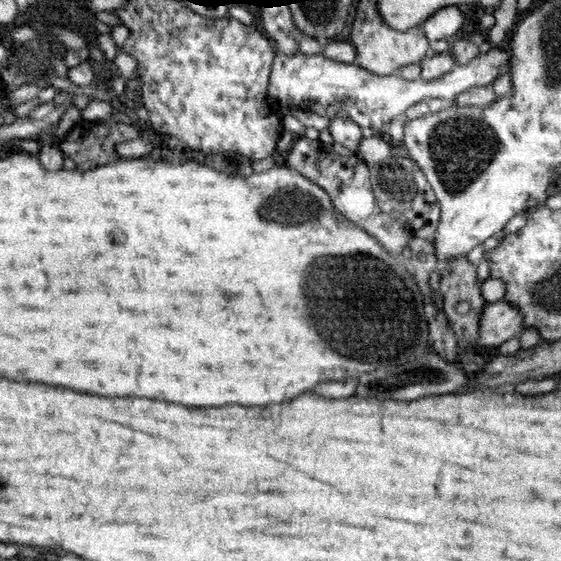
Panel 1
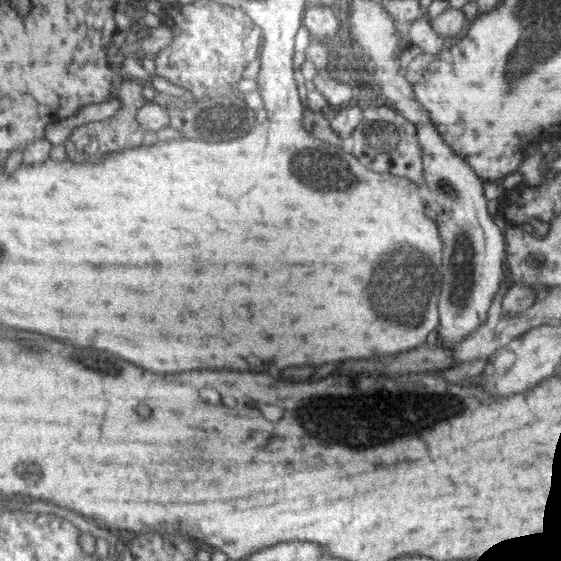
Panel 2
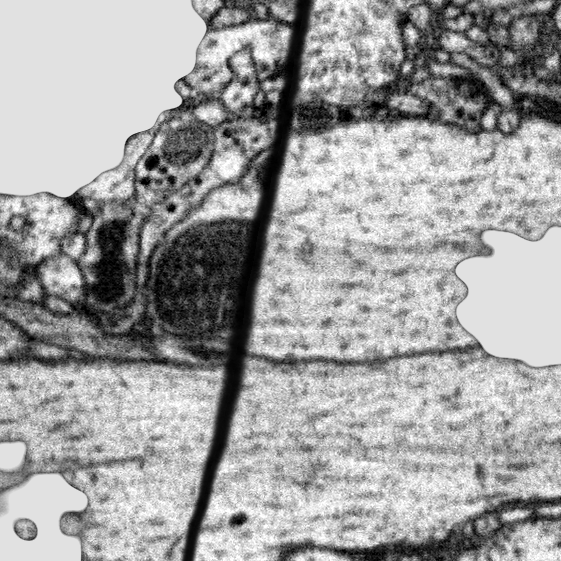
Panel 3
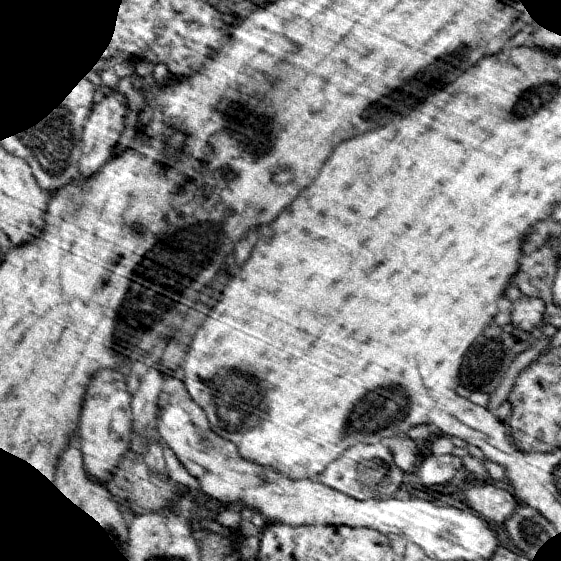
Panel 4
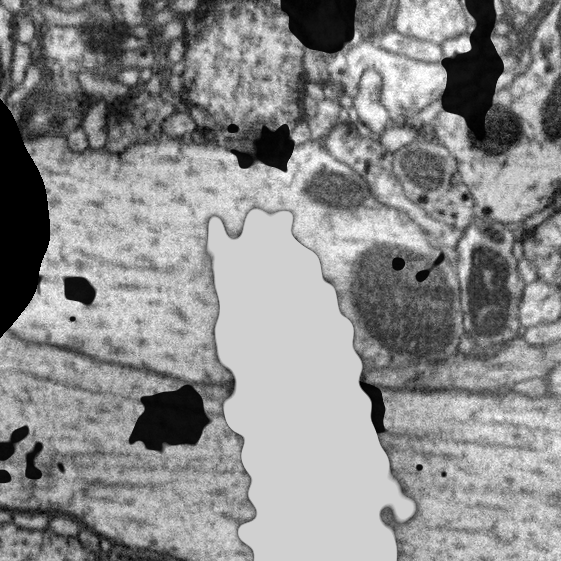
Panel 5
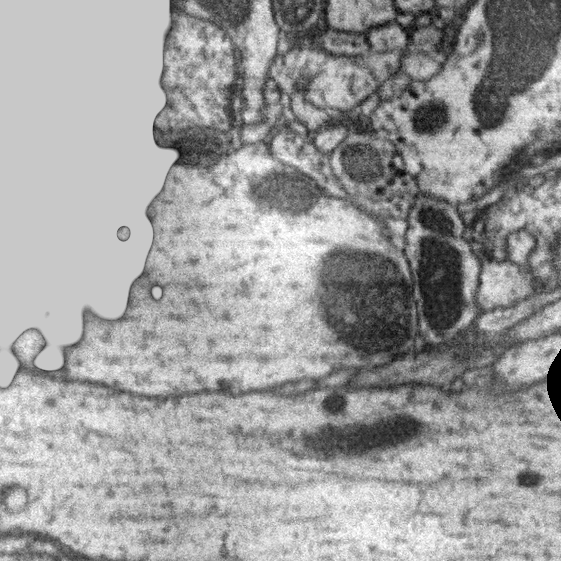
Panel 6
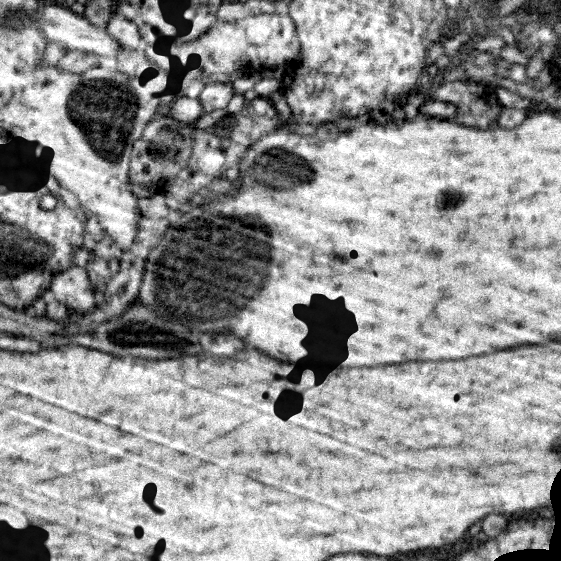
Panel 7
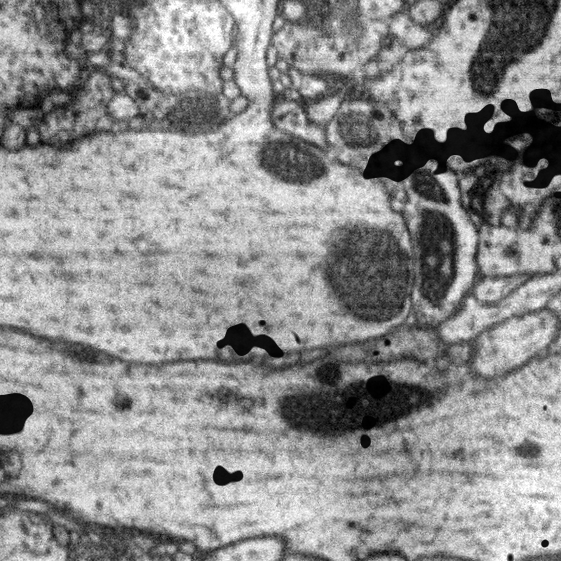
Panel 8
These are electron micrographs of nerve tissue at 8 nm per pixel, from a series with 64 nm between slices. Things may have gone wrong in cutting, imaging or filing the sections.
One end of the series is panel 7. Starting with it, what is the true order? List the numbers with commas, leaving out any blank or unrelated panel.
7, 1, 3, 5, 6, 8, 2, 4

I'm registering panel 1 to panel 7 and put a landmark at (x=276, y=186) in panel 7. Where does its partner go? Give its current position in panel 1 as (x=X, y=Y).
(x=288, y=226)

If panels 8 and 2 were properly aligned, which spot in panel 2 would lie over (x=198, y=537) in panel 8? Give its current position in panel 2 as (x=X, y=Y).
(x=224, y=547)

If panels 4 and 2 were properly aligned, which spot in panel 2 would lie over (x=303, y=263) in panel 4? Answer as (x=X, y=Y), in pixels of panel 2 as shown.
(x=263, y=321)

